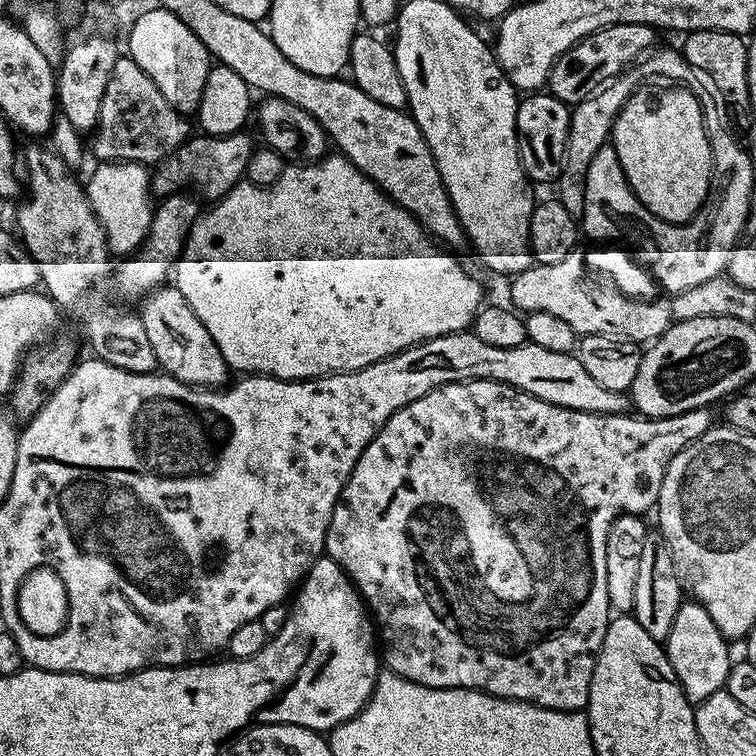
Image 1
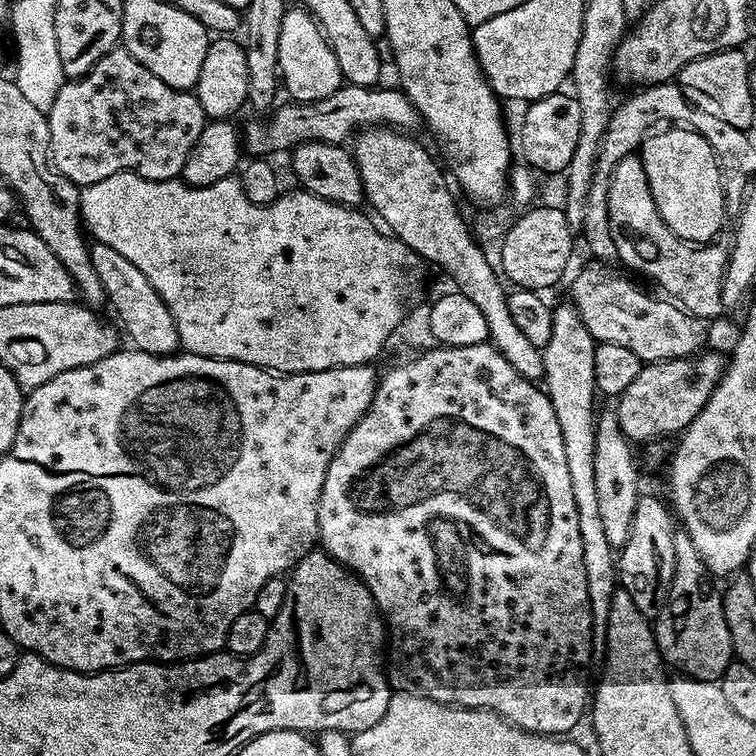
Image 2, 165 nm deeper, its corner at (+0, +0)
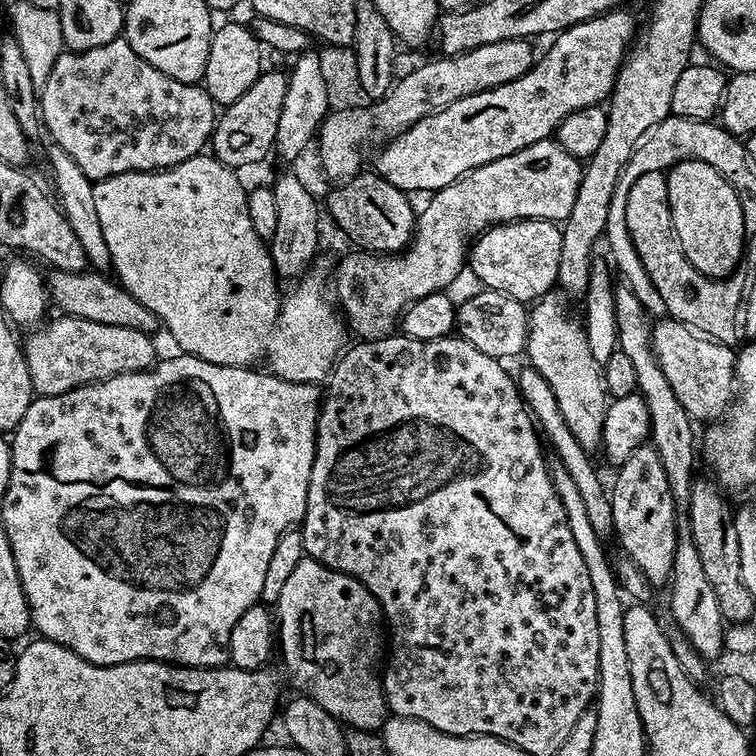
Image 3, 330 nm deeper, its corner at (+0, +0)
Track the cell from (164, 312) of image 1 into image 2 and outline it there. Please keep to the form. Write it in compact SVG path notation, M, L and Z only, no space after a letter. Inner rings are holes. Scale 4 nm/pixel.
M93 243L90 247L90 262L94 264L94 274L98 274L98 282L102 282L102 290L107 307L116 311L115 319L122 329L123 335L133 340L135 347L142 352L149 352L155 356L171 356L180 348L178 328L166 302L150 286L146 274L134 266L118 250L113 250L105 244Z

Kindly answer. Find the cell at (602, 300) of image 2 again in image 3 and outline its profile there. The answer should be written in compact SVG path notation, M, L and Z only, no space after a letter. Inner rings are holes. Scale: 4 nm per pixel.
M660 318L652 326L652 349L662 374L666 374L666 382L670 382L678 402L682 402L693 421L716 422L727 413L738 384L733 345L711 340L680 320Z

